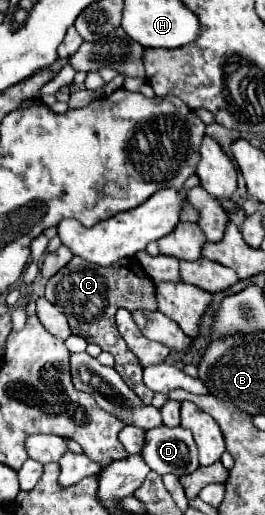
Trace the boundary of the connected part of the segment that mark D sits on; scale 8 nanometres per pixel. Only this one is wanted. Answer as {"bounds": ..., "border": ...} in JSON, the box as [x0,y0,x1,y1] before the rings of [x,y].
{"bounds":[141,427,199,477],"border":[[[155,427],[145,433],[145,445],[141,449],[145,463],[159,475],[173,473],[177,477],[189,475],[199,467],[197,445],[189,429],[183,427]]]}

